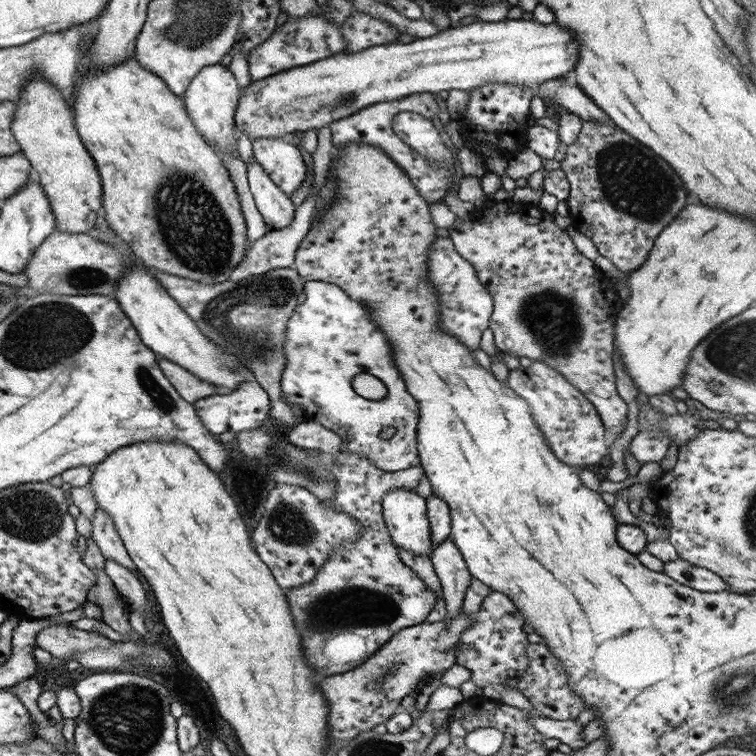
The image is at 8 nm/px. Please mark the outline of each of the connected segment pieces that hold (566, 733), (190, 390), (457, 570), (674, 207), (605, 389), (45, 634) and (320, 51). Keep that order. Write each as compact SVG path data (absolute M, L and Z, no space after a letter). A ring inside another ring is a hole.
M528 711L527 719L543 736L546 738L557 738L561 743L567 744L572 752L581 750L586 745L581 735L583 727L575 719L556 721L547 717L531 715Z
M161 358L157 360L157 366L163 372L163 376L169 380L169 384L172 384L173 388L176 389L177 395L186 402L192 404L197 400L222 393L213 384L209 384L205 380L199 380L197 376L193 376L191 372L183 370L183 368L169 362L169 360Z
M448 538L431 550L430 561L441 586L440 595L445 600L445 624L453 620L453 616L462 610L465 596L472 576L465 568L461 552Z
M581 121L575 140L566 145L560 169L569 184L568 198L564 202L573 228L587 236L597 252L610 260L617 270L627 274L643 264L655 237L687 202L685 192L681 190L681 180L677 180L673 168L645 145L613 125Z
M511 200L489 202L485 207L473 210L467 217L457 219L449 230L448 237L453 244L453 248L455 248L455 252L457 252L463 260L467 260L467 262L473 266L479 284L489 292L489 296L492 298L492 313L488 328L492 332L493 344L496 348L501 353L511 354L511 356L516 358L525 356L525 358L531 360L541 360L546 366L553 368L555 372L559 372L561 376L565 377L565 380L569 381L571 386L579 390L581 395L590 402L605 429L615 435L615 438L618 438L618 435L622 432L626 424L627 406L615 391L611 355L613 352L614 316L622 307L621 298L617 295L614 285L609 282L609 278L605 277L604 274L591 263L591 260L587 259L575 249L575 245L571 242L569 235L565 230L559 229L559 227L553 223L553 218L554 215L552 213L541 210L537 204L519 204L513 203Z
M69 624L49 625L35 633L35 647L46 649L53 658L66 658L75 651L87 651L119 642L71 627Z
M321 14L307 17L291 17L279 27L275 27L271 35L262 43L255 45L246 56L246 64L250 78L259 80L288 68L301 67L323 58L341 53L345 48L345 39L341 35L339 23L329 23Z

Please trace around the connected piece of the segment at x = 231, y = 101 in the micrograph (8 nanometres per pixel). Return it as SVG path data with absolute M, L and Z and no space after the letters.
M213 64L201 68L195 76L189 81L183 94L183 106L185 112L189 115L191 123L195 129L201 133L203 139L211 145L213 150L230 151L229 155L239 156L237 154L236 141L233 139L233 115L237 107L238 96L242 88L236 83L235 77L224 66Z

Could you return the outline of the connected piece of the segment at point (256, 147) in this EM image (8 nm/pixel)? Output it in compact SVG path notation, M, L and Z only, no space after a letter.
M287 138L252 139L252 156L269 180L288 197L305 178L306 166L301 151Z

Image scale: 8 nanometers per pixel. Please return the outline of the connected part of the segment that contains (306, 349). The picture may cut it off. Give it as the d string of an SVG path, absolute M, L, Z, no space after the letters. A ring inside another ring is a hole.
M319 280L305 281L303 294L305 300L295 305L285 323L285 339L283 339L285 369L281 371L279 379L280 390L285 397L284 402L299 406L300 420L317 422L326 430L337 434L343 452L357 454L357 457L366 459L382 472L398 472L420 465L415 433L418 418L417 404L407 392L403 378L399 376L393 364L387 336L377 328L373 320L369 320L367 306L361 300L351 300L339 286ZM361 373L370 374L383 383L386 396L382 400L366 400L353 392L351 379ZM383 427L393 427L395 434L387 440L381 440L379 433Z

